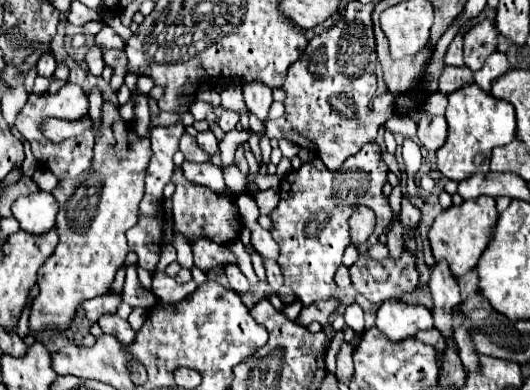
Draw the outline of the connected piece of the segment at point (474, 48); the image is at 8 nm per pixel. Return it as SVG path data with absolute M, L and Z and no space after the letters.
M481 21L479 25L471 27L463 35L463 61L471 71L479 71L485 63L485 59L495 51L497 47L497 27L495 21Z

